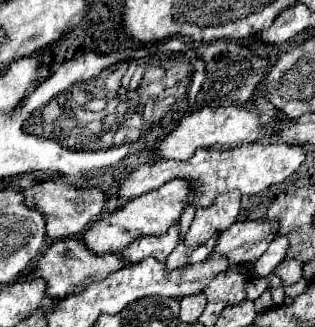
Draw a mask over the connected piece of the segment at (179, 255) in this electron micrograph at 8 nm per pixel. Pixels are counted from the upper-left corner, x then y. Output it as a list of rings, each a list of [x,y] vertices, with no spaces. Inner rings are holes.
[[[219,233],[213,235],[213,239],[205,241],[205,243],[199,245],[199,247],[189,247],[189,245],[185,245],[185,243],[177,245],[177,249],[173,249],[173,253],[167,257],[169,269],[181,267],[181,265],[193,265],[193,263],[197,263],[197,261],[203,261],[203,259],[213,251],[213,247],[217,245],[217,239],[219,239]]]

